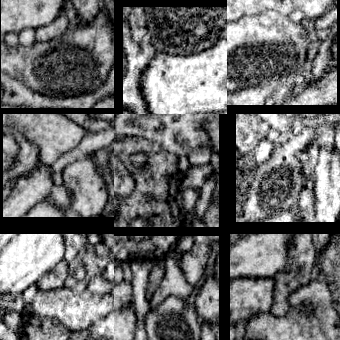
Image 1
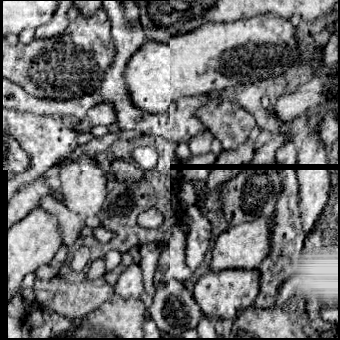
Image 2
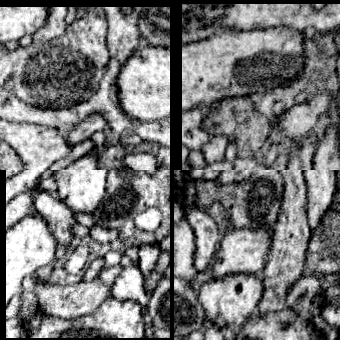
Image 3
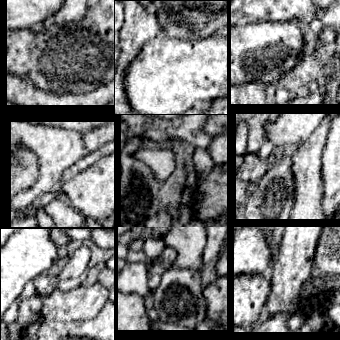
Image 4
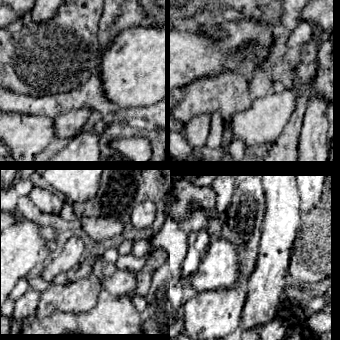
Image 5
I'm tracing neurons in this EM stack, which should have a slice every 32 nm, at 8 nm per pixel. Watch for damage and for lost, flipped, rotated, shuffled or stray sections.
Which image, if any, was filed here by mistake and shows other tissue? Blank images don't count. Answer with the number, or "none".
none

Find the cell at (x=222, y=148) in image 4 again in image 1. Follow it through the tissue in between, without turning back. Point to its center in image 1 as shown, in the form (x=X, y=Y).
(x=202, y=157)

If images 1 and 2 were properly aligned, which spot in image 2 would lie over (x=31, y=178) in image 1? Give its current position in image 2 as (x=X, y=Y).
(x=30, y=180)

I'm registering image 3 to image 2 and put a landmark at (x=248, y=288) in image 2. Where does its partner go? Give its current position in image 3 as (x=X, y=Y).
(x=253, y=290)

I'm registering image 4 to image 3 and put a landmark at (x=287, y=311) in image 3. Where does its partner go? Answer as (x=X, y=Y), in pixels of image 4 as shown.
(x=297, y=308)

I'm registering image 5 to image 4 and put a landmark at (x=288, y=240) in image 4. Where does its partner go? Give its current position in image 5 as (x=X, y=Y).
(x=265, y=249)

